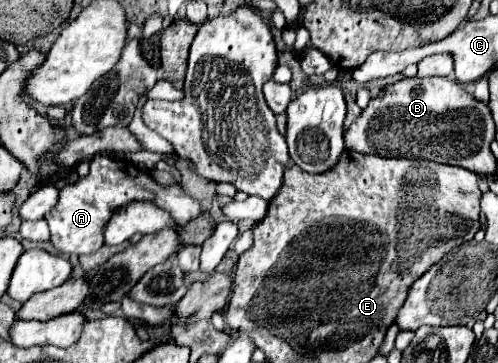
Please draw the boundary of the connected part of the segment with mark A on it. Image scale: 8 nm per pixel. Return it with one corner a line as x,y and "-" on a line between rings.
98,154
90,160
88,176
80,178
74,184
66,184
60,190
58,204
46,216
52,232
50,242
62,254
92,254
104,246
104,228
110,222
112,214
132,202
150,202
160,210
166,210
180,228
202,214
200,200
192,198
180,186
162,186
150,176
150,172
136,168
126,160
112,160
110,156

